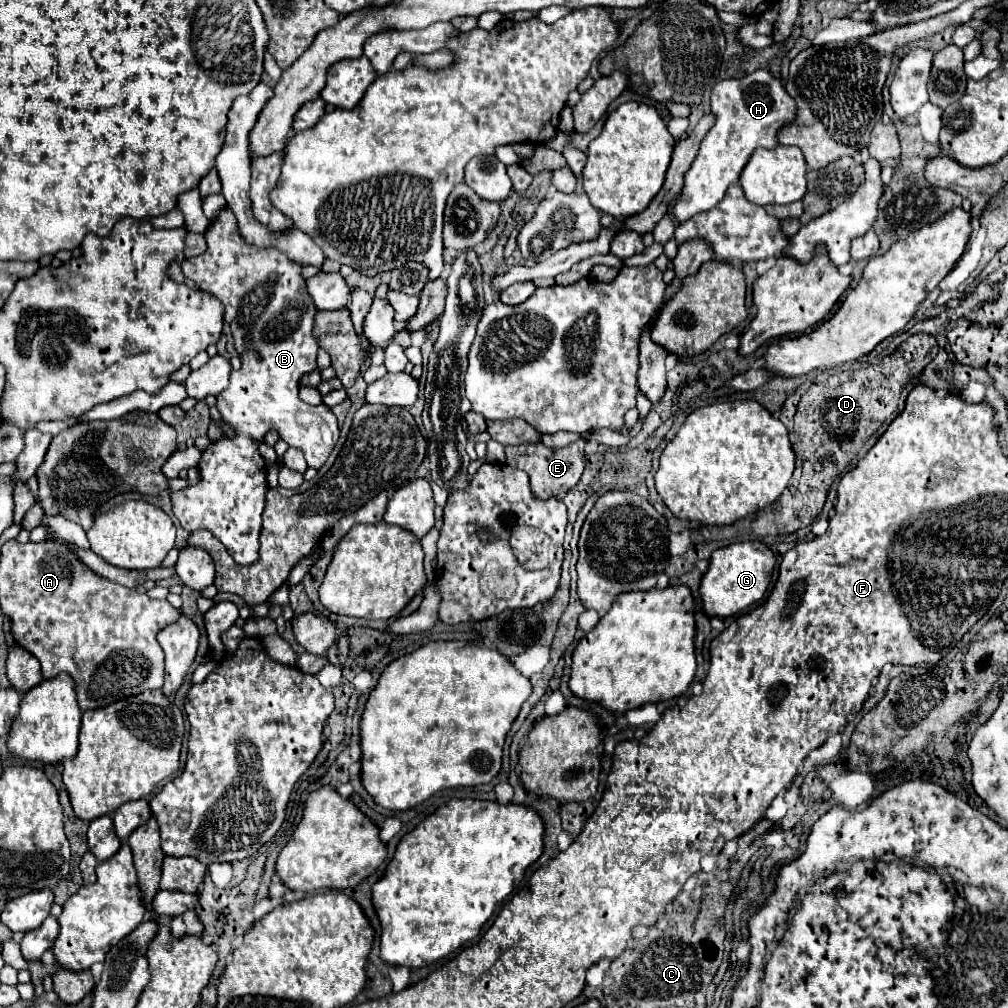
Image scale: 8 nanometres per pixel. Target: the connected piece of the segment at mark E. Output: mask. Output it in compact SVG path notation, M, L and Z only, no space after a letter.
M577 440L569 446L563 448L547 448L543 444L519 444L519 446L507 446L507 464L513 468L521 468L529 474L531 478L531 490L537 498L547 500L547 498L561 498L569 488L573 488L581 472L585 468L585 440Z

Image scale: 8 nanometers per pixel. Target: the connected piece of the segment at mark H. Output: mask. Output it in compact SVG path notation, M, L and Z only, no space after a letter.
M765 68L739 80L721 80L715 84L711 90L711 108L717 116L715 126L703 138L697 158L685 172L683 190L673 204L673 218L677 224L683 224L687 218L719 204L727 188L739 182L751 154L757 148L775 148L779 144L779 128L795 120L795 102L785 92L783 82L773 78Z

